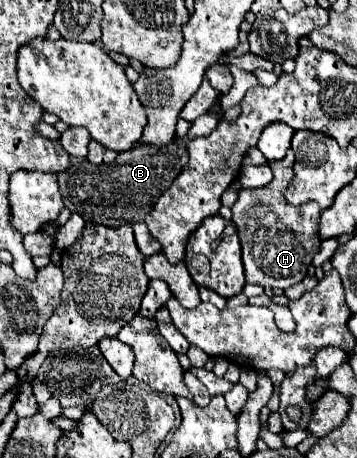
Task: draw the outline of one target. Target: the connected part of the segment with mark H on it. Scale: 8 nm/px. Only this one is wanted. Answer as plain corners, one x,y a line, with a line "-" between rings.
287,151
285,159
269,161
273,167
273,181
259,189
241,189
239,199
231,207
233,223
243,247
243,265
247,283
261,287
287,289
305,279
313,255
319,251
321,239
317,235
321,207
295,207
285,201
285,191
293,179
293,151

